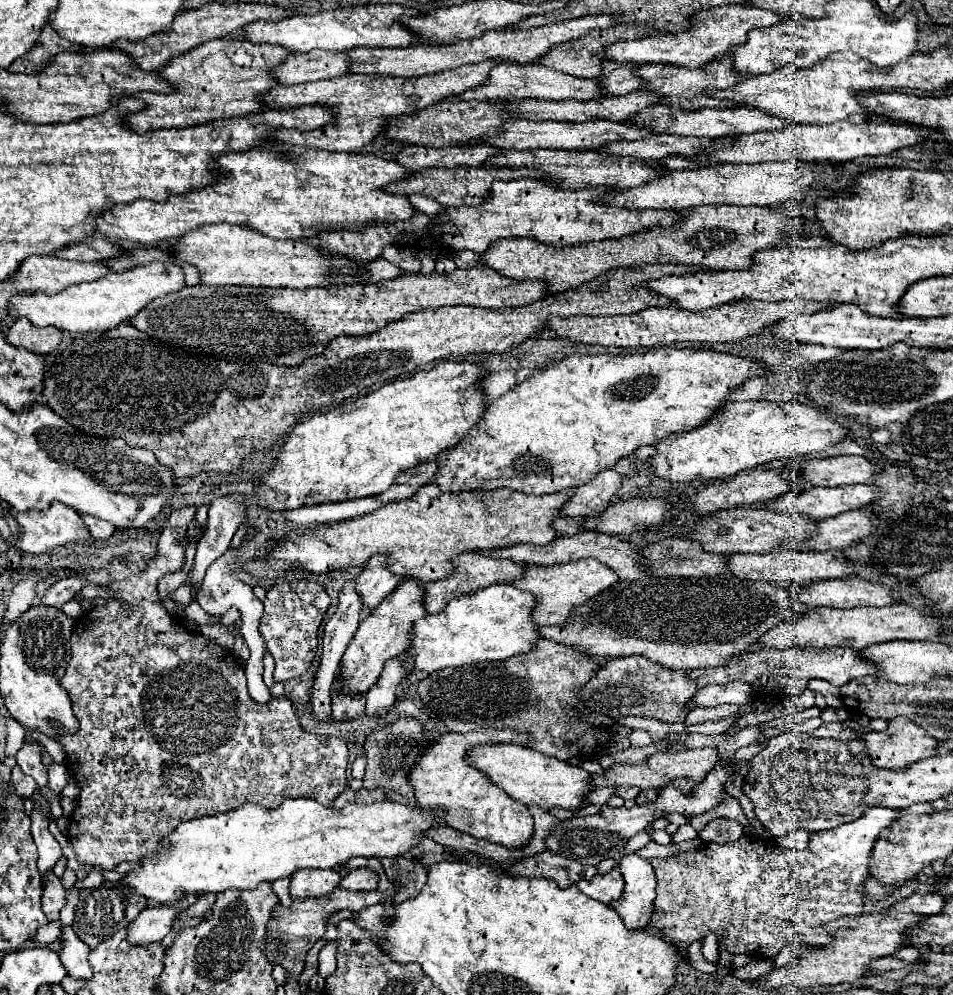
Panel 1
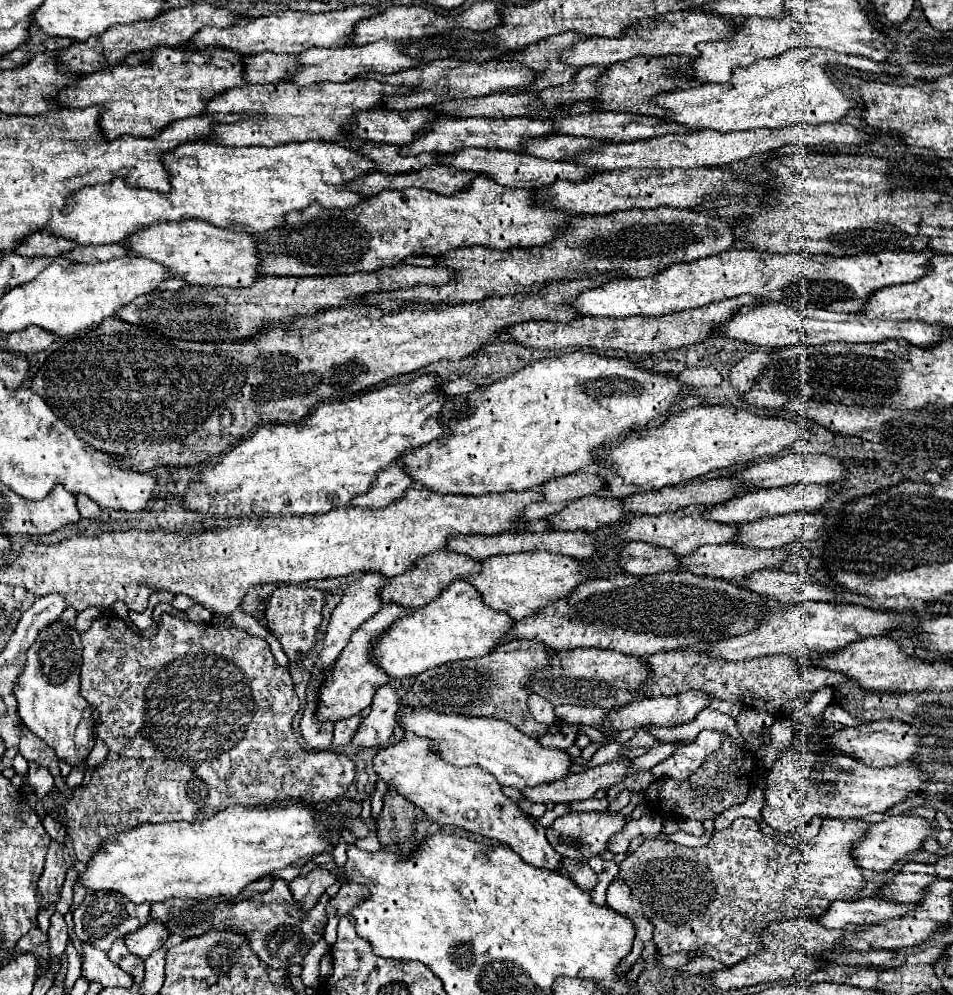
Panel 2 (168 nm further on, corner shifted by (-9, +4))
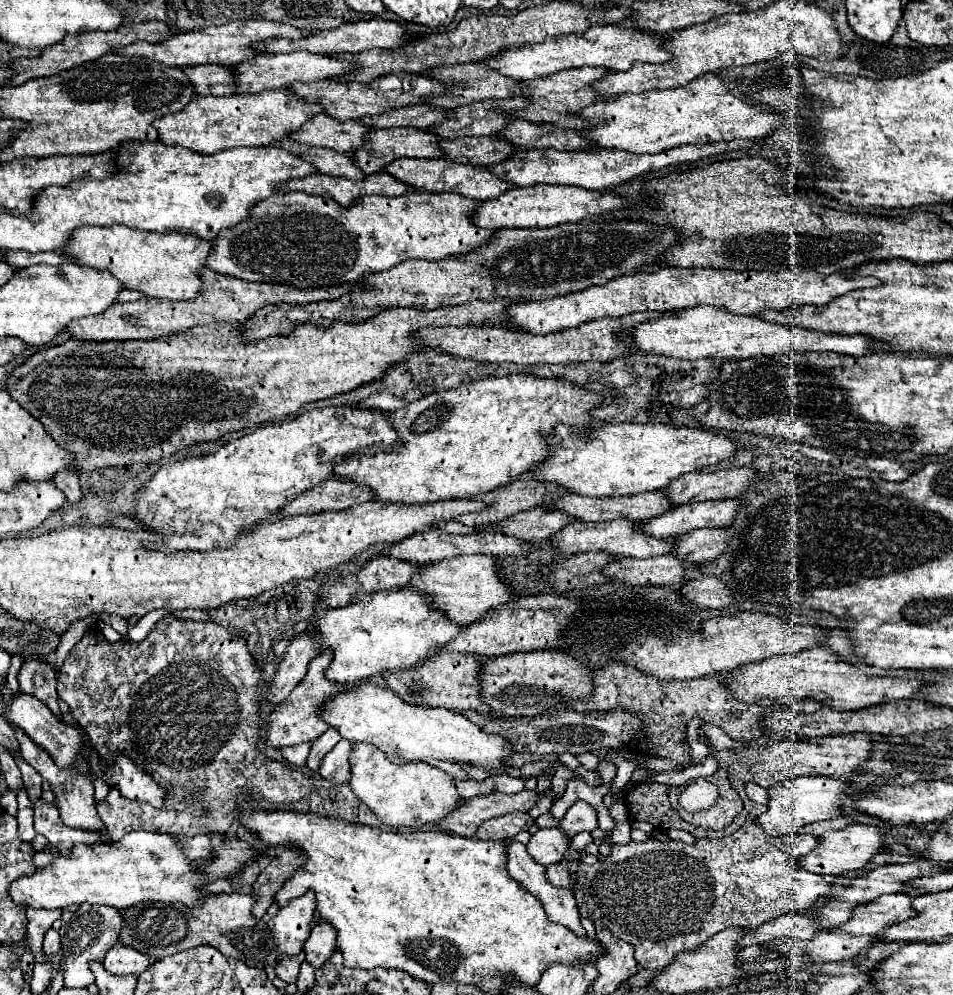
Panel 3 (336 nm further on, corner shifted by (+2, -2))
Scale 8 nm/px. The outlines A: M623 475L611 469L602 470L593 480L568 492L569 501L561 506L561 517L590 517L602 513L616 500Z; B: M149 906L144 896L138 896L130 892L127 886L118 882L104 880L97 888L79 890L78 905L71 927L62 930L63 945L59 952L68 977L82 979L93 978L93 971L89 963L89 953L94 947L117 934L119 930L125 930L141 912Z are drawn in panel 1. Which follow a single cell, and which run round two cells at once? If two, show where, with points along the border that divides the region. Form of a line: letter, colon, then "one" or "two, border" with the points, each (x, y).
A: one
B: two, border (71, 927), (80, 938), (90, 949)

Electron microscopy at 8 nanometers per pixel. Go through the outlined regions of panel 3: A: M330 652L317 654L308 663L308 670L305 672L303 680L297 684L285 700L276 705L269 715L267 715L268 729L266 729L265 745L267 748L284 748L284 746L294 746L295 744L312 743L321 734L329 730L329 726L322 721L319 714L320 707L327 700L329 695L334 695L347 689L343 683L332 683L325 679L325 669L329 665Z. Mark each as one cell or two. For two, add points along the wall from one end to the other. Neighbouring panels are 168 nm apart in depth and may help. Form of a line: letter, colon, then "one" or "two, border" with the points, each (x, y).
A: one

